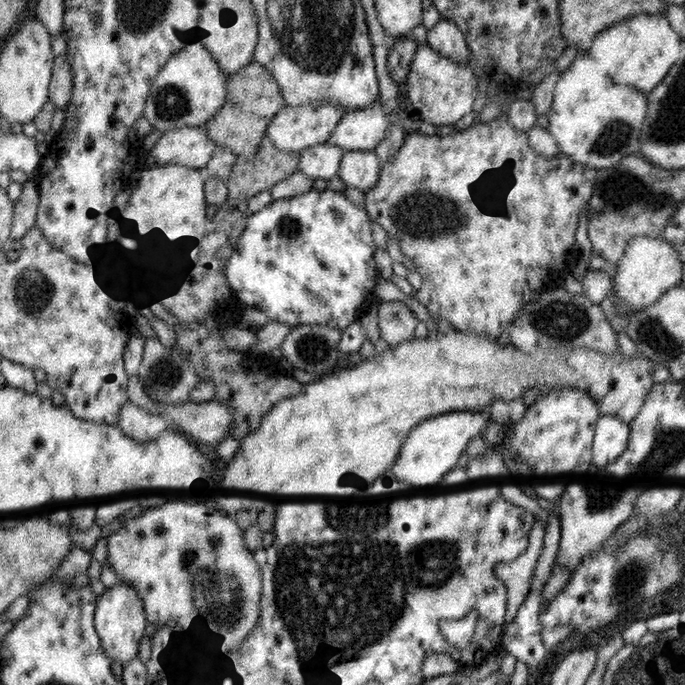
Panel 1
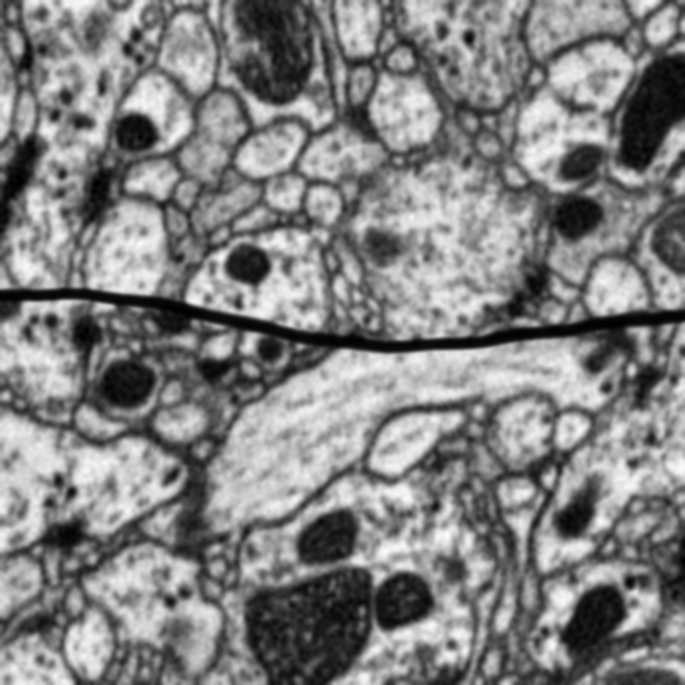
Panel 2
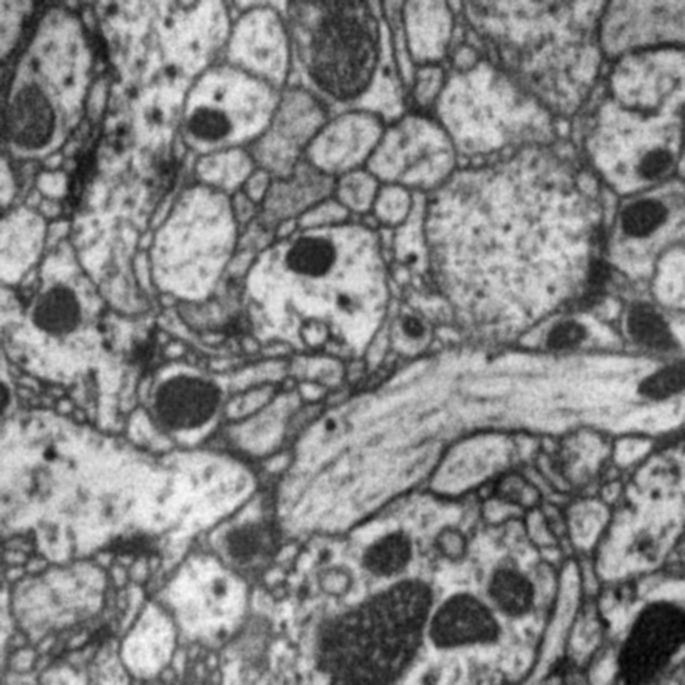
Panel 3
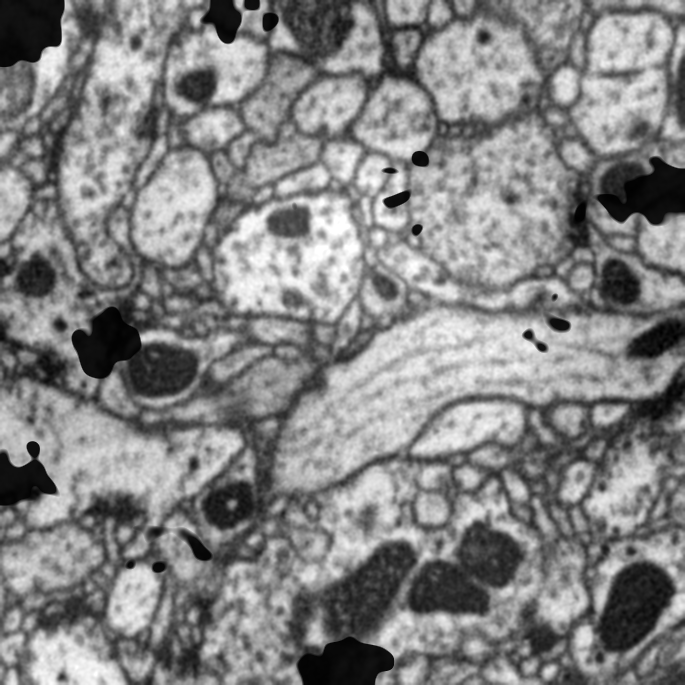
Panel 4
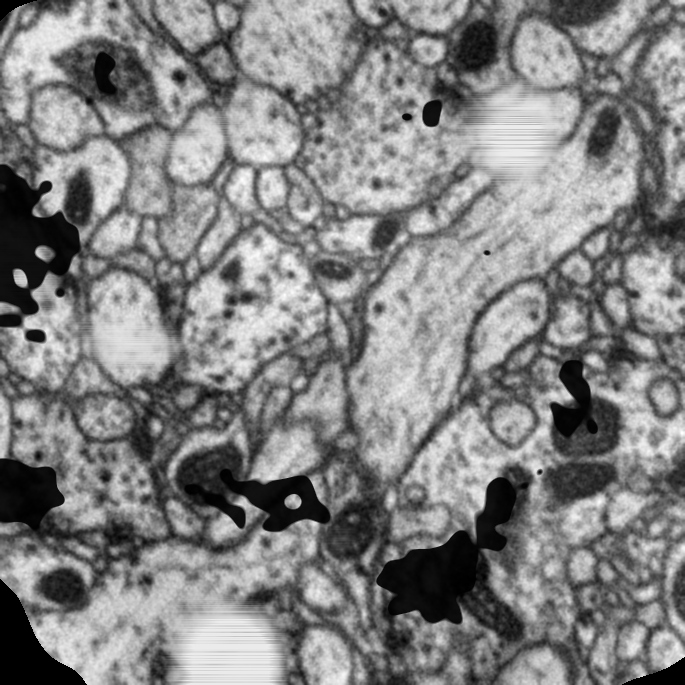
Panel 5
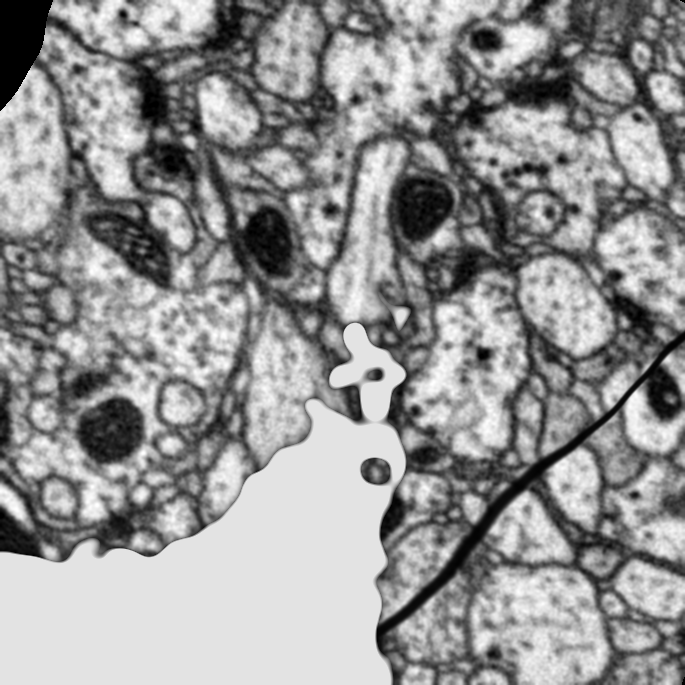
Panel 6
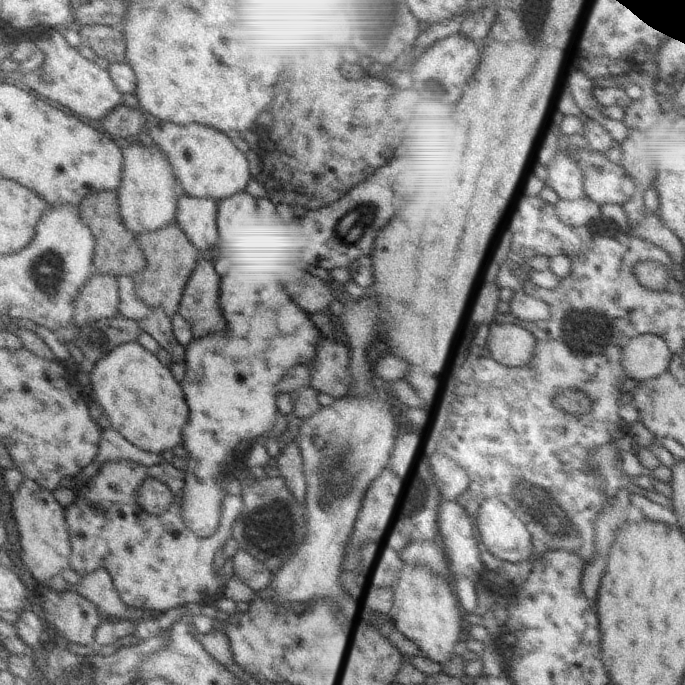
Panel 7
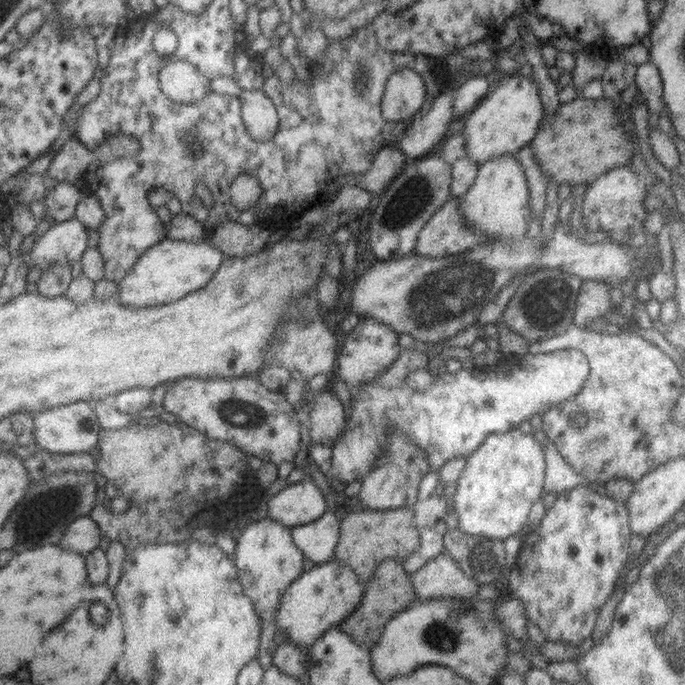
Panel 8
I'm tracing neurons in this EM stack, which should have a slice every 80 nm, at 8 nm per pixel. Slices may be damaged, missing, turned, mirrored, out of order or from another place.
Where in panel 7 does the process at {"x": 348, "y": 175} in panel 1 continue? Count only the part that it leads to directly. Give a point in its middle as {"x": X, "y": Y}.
{"x": 238, "y": 215}

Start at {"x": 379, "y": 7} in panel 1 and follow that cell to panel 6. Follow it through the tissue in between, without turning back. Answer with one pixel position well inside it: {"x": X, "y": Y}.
{"x": 663, "y": 595}

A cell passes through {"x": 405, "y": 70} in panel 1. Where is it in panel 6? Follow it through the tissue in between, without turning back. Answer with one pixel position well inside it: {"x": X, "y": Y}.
{"x": 600, "y": 561}

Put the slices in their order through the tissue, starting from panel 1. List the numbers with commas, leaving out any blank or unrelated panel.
1, 2, 3, 4, 5, 6, 7, 8

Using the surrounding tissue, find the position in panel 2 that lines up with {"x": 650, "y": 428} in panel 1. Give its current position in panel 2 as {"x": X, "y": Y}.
{"x": 612, "y": 421}

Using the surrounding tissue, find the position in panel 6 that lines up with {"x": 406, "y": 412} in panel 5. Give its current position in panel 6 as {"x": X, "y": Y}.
{"x": 278, "y": 360}

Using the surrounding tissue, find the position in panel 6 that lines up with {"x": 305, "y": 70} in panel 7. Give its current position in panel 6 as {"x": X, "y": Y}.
{"x": 436, "y": 640}

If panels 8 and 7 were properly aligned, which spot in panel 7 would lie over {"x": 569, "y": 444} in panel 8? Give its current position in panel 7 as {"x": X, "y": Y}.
{"x": 136, "y": 474}

